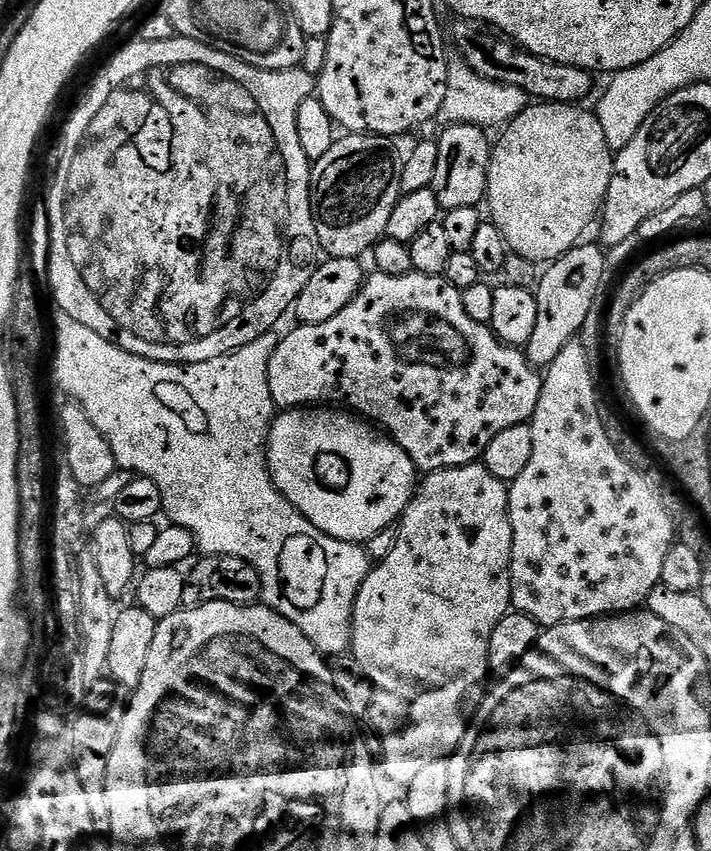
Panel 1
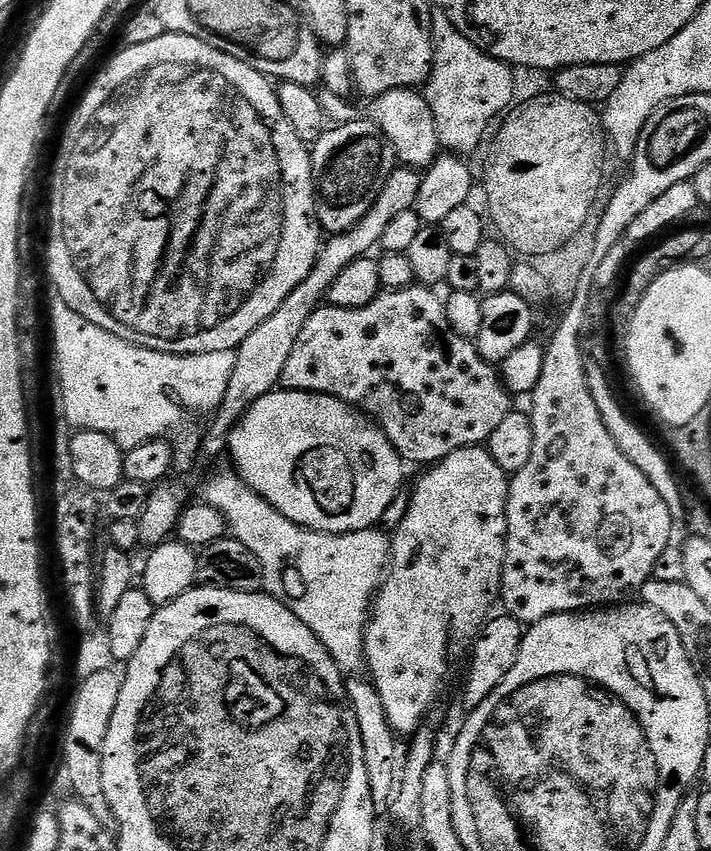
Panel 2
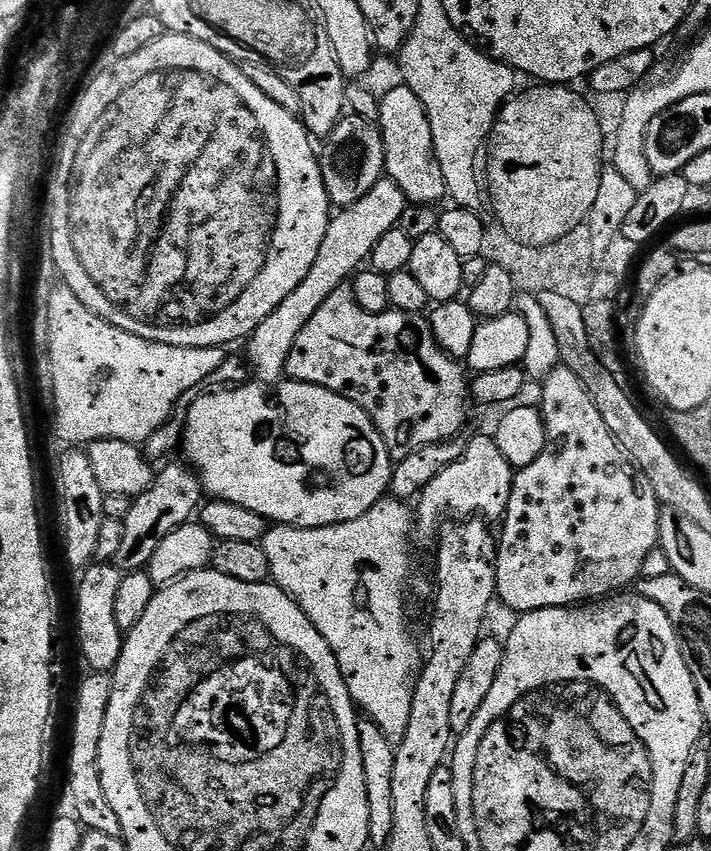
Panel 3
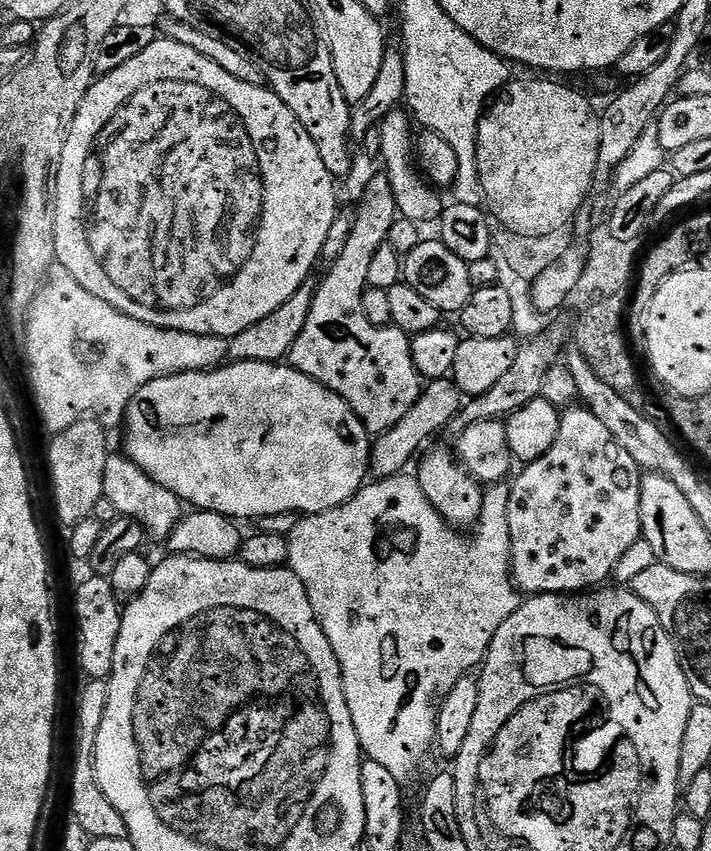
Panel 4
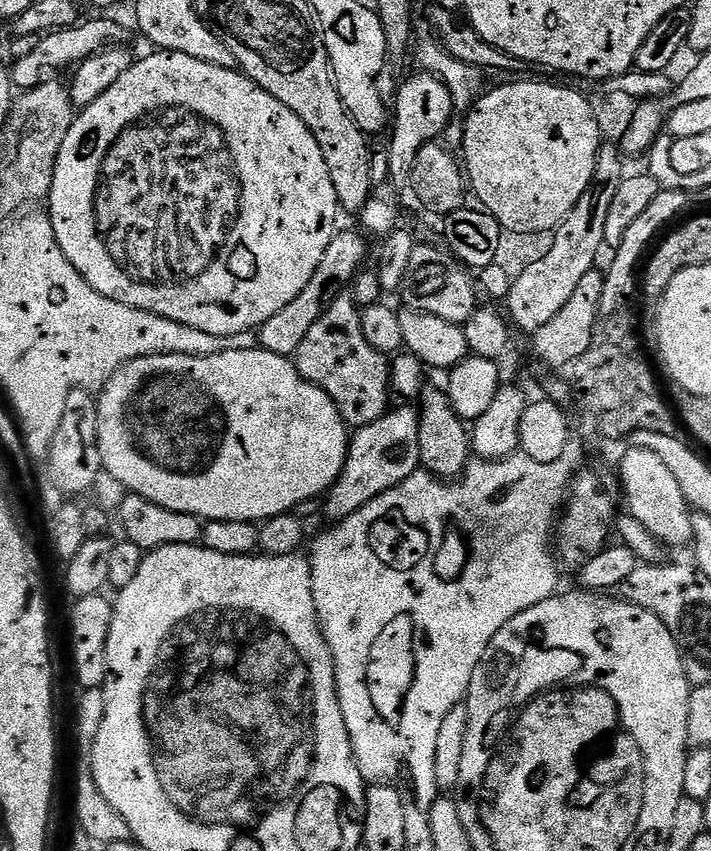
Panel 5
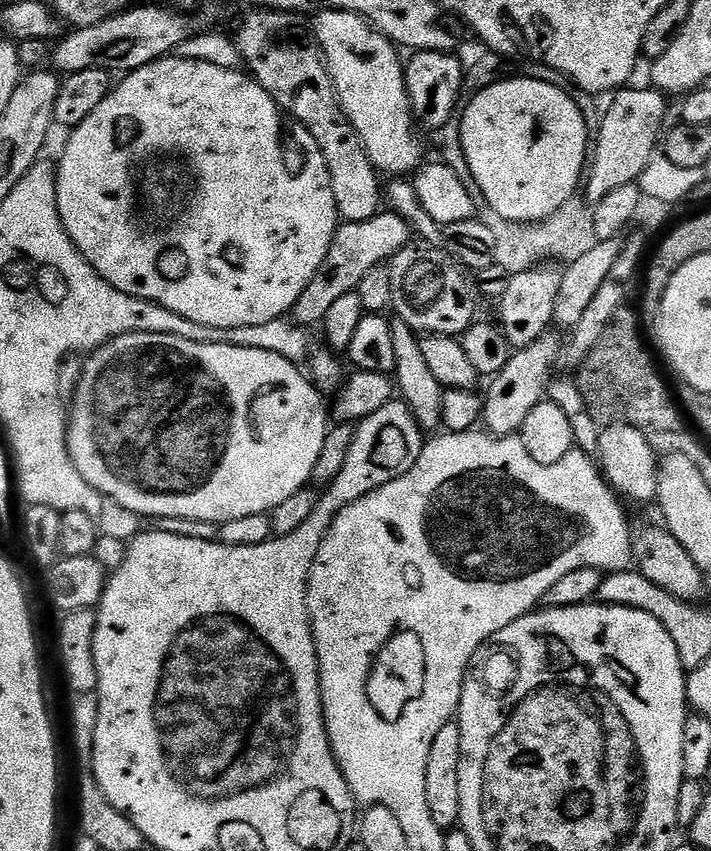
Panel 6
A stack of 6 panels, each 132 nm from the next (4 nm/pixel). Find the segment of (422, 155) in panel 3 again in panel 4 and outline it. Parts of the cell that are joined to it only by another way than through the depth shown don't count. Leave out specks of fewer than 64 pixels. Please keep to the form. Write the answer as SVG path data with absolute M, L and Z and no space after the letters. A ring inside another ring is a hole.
M402 110L390 113L381 121L378 133L380 132L380 152L386 164L386 175L391 186L391 193L394 194L397 213L414 224L426 226L426 224L437 223L445 209L441 193L417 170L414 161L414 131L409 115Z

